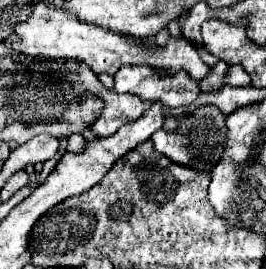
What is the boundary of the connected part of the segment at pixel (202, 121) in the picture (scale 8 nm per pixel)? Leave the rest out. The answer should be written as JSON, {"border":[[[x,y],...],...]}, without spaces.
{"border":[[[199,108],[197,112],[193,112],[193,116],[187,116],[185,120],[177,118],[177,132],[165,132],[165,128],[159,128],[151,136],[151,142],[157,152],[165,154],[175,164],[193,168],[197,172],[213,172],[225,150],[227,140],[225,120],[227,116],[221,116],[217,108]]]}

